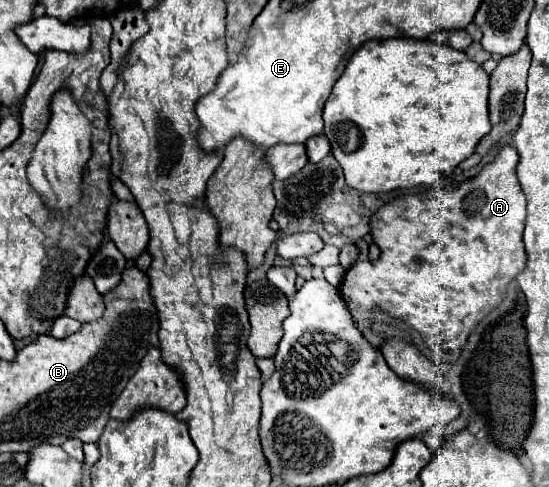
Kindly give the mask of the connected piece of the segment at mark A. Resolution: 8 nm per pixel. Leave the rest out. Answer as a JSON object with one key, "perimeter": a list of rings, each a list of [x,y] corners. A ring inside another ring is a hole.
{"perimeter":[[[505,145],[499,149],[497,157],[487,163],[473,179],[465,181],[458,185],[448,185],[443,188],[430,188],[429,191],[423,191],[423,193],[409,193],[409,195],[401,195],[401,197],[395,197],[393,201],[385,203],[383,207],[379,207],[371,219],[369,219],[369,233],[373,237],[373,243],[381,249],[381,257],[377,261],[371,261],[371,263],[355,263],[343,277],[343,283],[339,287],[339,293],[343,295],[343,299],[347,301],[347,307],[351,311],[361,311],[361,313],[367,313],[375,307],[387,311],[389,315],[397,317],[397,319],[403,319],[405,323],[409,323],[413,329],[417,329],[425,343],[429,345],[429,349],[433,351],[433,355],[439,359],[439,361],[457,361],[459,355],[461,355],[461,349],[463,345],[467,343],[467,337],[469,333],[479,325],[479,321],[489,313],[493,311],[505,297],[505,289],[507,289],[507,283],[513,281],[517,277],[517,273],[523,271],[525,267],[525,247],[523,247],[523,225],[525,225],[525,205],[527,205],[527,199],[525,199],[525,193],[517,181],[517,173],[515,173],[515,167],[517,167],[517,161],[519,161],[519,155],[517,151],[511,147],[511,145]]]}

